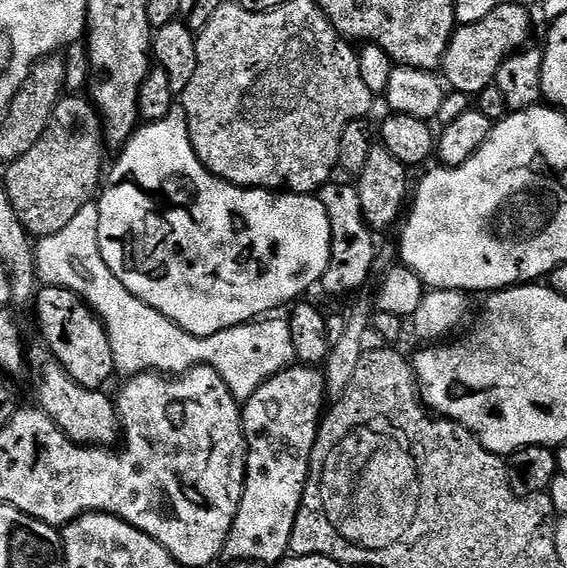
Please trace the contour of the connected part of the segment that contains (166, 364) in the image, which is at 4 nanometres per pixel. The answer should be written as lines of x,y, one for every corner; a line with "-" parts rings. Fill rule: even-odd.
90,203
79,207
79,212
63,231
55,231
55,235
47,235
40,238
35,245
35,260
37,263
37,276
42,286
57,285
61,289
69,289
72,293
85,300
85,304
101,318
101,324
104,325
111,351
113,352
113,367
118,374
136,375
142,371
156,371
162,375
176,375
185,373
188,369
194,369
196,365
209,365
227,383
231,395
239,403
248,401
267,379
274,377
279,371
289,368
297,361
295,355
295,343
291,343
291,327
288,320
277,318
277,315
269,315
264,319
248,321
245,325
236,325
230,329
219,331
210,337
196,337
183,327
176,325
171,319
167,319
159,311
155,311
147,303
143,303
103,263
103,255
99,251
99,207
96,203

